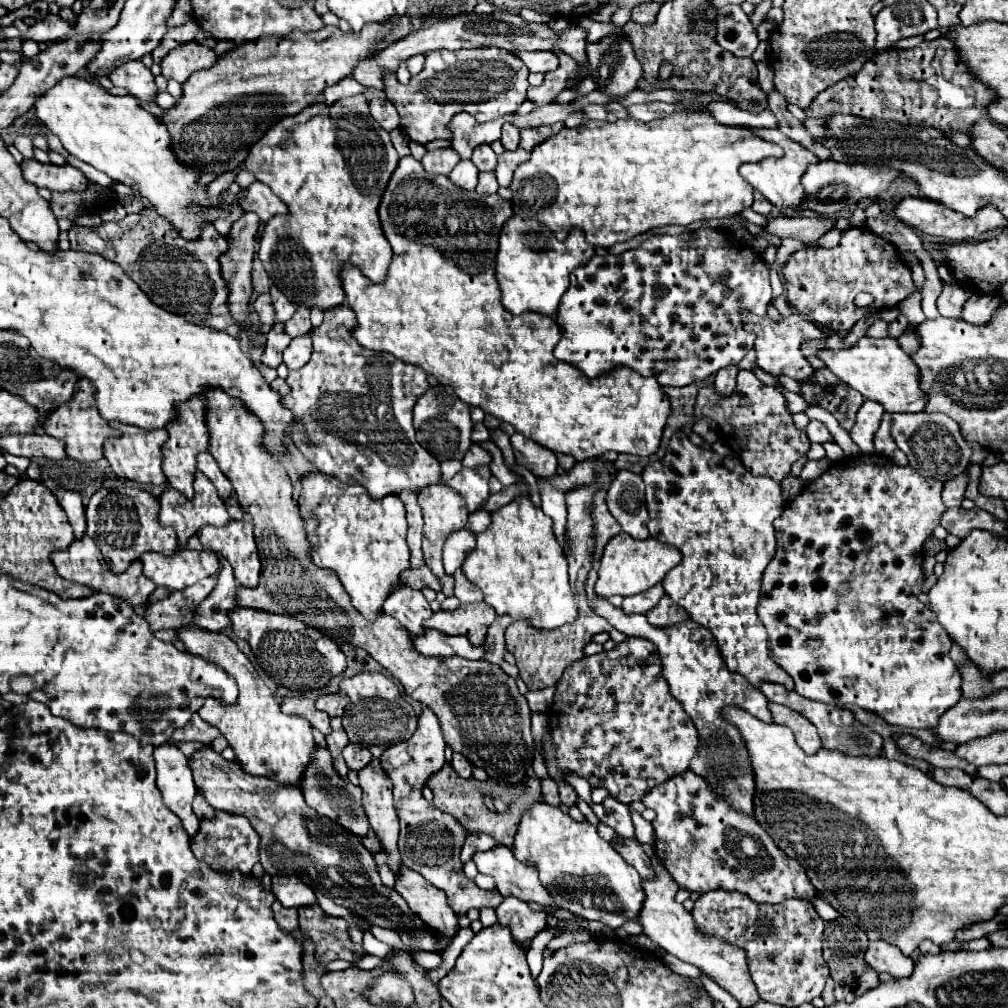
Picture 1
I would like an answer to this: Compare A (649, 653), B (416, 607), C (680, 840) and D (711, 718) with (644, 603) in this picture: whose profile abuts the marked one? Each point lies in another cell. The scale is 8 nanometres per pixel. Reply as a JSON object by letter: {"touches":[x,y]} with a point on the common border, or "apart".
{"A":"apart","B":"apart","C":"apart","D":{"touches":[631,613]}}

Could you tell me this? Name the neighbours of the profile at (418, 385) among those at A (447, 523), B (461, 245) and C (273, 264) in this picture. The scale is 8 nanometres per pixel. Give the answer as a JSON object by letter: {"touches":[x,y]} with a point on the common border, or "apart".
{"A":{"touches":[429,485]},"B":{"touches":[378,350]},"C":{"touches":[333,306]}}

